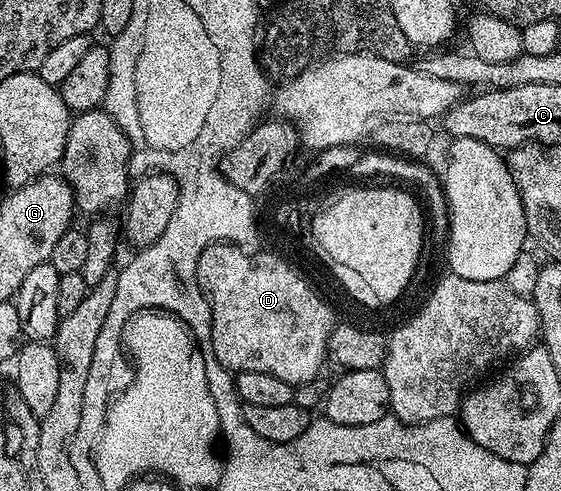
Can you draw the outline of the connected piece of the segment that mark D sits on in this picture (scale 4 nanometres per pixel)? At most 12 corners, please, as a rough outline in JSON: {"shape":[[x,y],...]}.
{"shape":[[211,244],[216,361],[321,375],[328,310],[284,264]]}

